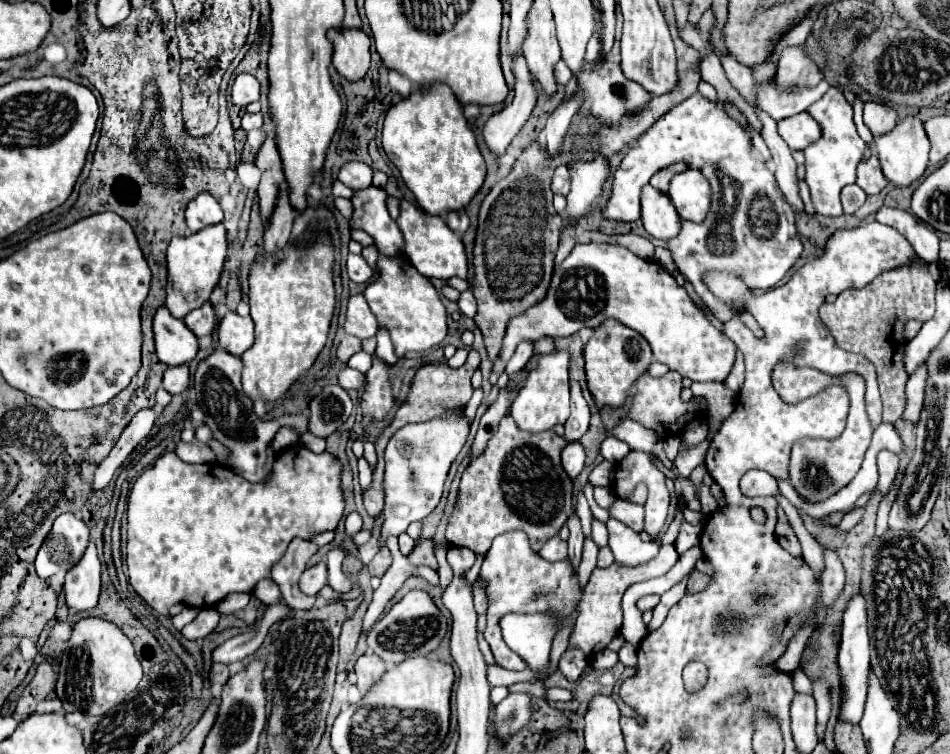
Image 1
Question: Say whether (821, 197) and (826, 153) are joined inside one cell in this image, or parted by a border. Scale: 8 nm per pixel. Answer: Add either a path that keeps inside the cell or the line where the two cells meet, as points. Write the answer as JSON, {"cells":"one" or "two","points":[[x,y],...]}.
{"cells":"one","points":[[826,175]]}

